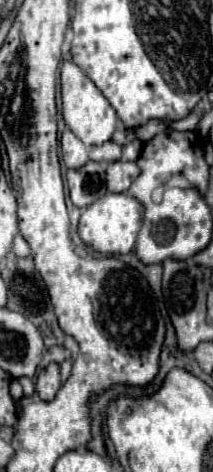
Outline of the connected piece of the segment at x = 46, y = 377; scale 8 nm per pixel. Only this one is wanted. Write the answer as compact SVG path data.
M51 363L47 365L45 369L41 369L41 373L37 375L37 383L35 383L35 389L37 389L37 395L47 401L47 399L53 399L57 395L61 387L61 377L59 377L59 365L57 363Z

